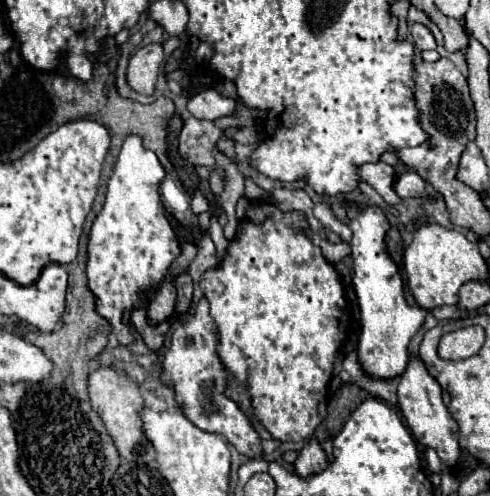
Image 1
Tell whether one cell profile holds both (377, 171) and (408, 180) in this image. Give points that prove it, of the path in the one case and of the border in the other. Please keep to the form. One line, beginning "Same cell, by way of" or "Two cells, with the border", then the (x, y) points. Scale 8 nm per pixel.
Two cells, with the border (395, 168), (395, 177), (394, 180), (391, 182), (391, 186), (393, 187), (393, 190), (397, 193), (397, 196), (400, 196), (401, 199)

